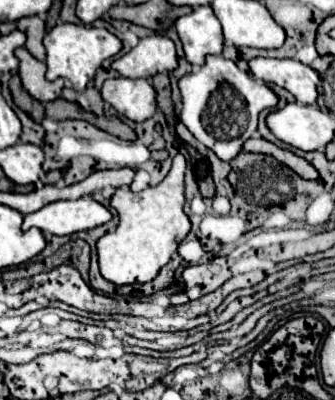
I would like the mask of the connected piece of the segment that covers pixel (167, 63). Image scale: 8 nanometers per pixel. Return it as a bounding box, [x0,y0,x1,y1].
[113,35,177,77]

